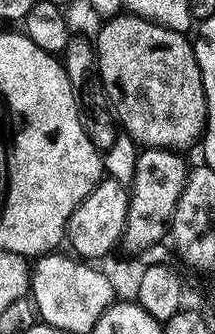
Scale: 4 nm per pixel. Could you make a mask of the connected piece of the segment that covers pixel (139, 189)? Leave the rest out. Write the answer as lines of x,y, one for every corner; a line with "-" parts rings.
161,147
143,149
136,157
135,172
129,184
129,209
127,210
127,224
123,230
121,240
122,250
127,250
131,257
137,257
151,245
164,242
171,226
171,214
177,205
177,197
181,197
181,189
187,180
189,163
183,160
184,156
177,151
164,151

